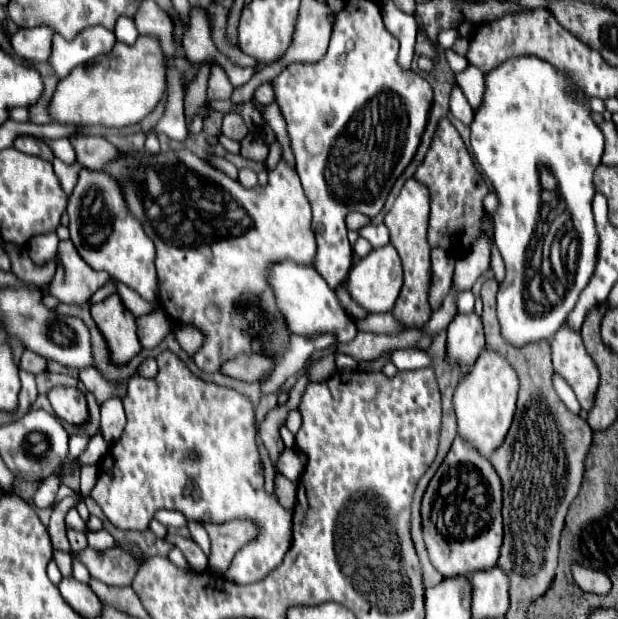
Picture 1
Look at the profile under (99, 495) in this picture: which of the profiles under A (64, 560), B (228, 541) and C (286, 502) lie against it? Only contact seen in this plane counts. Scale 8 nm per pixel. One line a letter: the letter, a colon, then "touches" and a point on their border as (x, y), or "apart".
A: apart
B: touches (245, 544)
C: touches (279, 503)

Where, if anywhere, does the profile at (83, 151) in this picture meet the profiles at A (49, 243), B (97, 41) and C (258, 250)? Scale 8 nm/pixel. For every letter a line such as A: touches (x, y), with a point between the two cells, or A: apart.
A: apart
B: apart
C: touches (112, 160)

